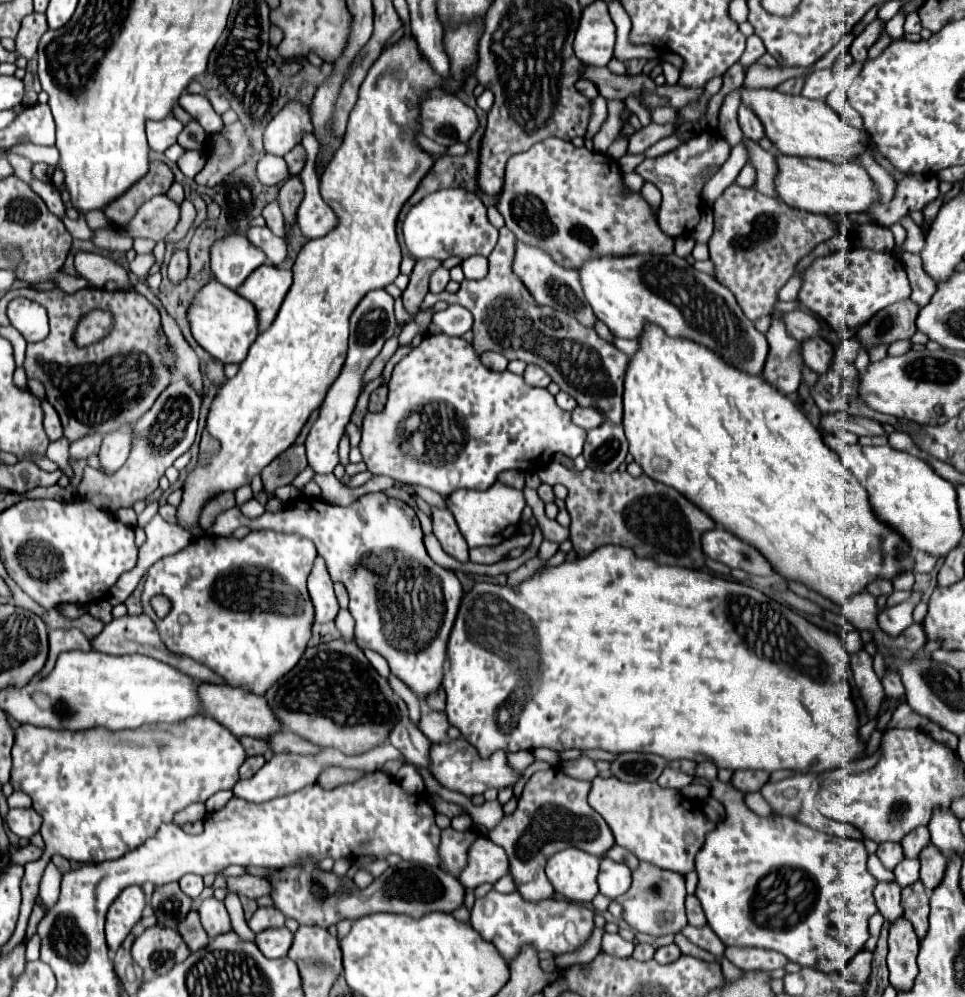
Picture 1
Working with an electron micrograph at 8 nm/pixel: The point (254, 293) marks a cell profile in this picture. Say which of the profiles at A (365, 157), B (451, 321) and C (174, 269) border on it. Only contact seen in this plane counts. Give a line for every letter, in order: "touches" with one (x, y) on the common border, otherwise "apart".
A: touches (283, 299)
B: apart
C: apart

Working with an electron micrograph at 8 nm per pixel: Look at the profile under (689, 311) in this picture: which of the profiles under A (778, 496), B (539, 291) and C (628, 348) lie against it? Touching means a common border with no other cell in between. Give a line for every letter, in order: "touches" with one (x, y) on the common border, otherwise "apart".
A: touches (697, 343)
B: touches (584, 295)
C: touches (624, 337)

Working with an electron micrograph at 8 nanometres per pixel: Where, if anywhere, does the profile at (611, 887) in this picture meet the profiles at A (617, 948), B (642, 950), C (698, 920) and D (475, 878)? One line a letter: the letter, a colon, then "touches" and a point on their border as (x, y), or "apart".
A: apart
B: apart
C: apart
D: apart

